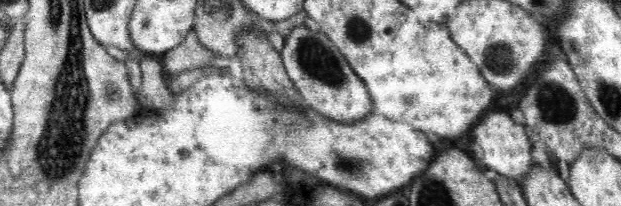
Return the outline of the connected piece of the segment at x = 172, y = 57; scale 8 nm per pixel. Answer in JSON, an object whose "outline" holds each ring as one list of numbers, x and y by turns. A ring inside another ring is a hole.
{"outline":[[192,27,187,37,184,38,184,42,160,56,163,79,176,77,185,71,208,67,209,63,215,58,219,58,219,56,206,49,198,41,196,31]]}

